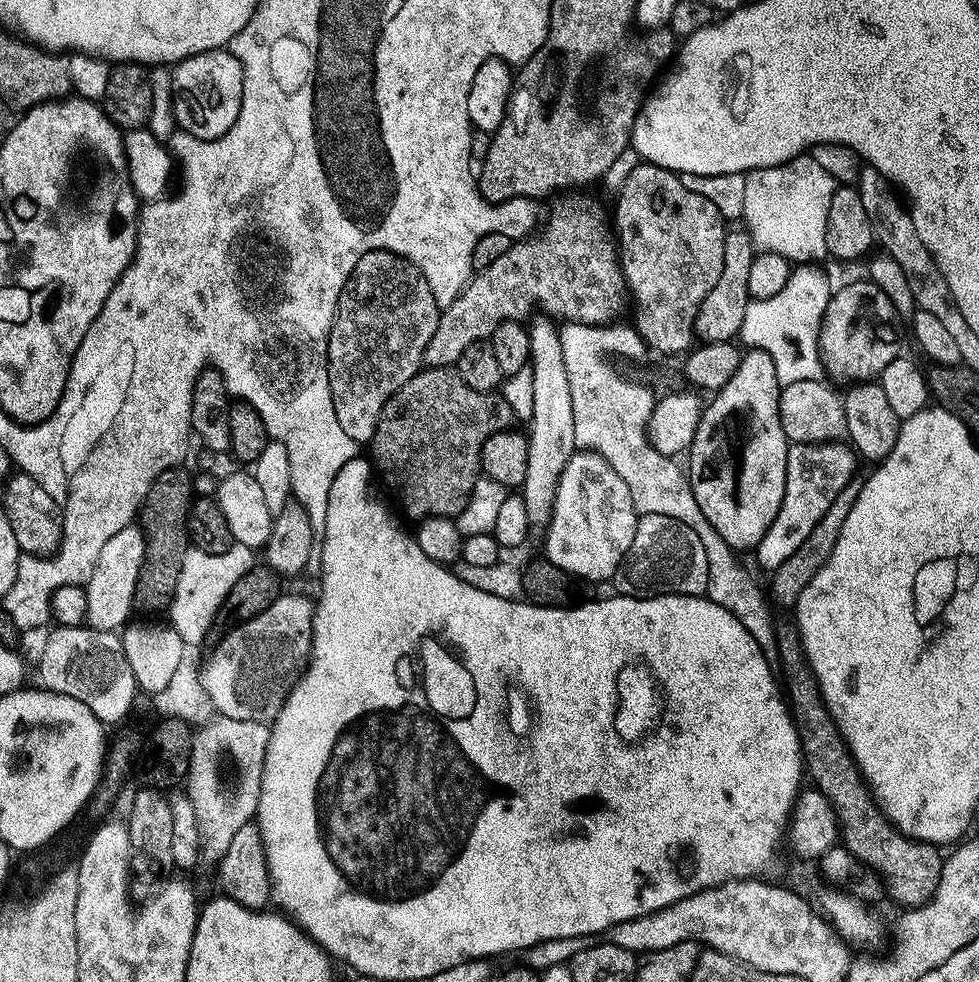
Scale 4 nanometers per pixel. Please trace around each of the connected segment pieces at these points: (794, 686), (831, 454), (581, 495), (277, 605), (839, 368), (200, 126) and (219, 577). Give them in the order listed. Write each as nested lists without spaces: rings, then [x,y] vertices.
[[[777,623],[775,630],[776,656],[784,667],[782,684],[796,722],[796,731],[800,734],[806,772],[810,780],[812,776],[811,783],[819,788],[822,795],[834,806],[836,820],[840,824],[839,839],[842,841],[842,847],[850,850],[854,858],[877,872],[884,882],[884,891],[889,901],[892,899],[894,903],[901,904],[900,908],[904,910],[919,908],[932,900],[939,886],[940,871],[944,864],[941,849],[934,844],[912,840],[888,821],[864,775],[861,774],[847,742],[840,735],[836,719],[824,704],[824,696],[812,669],[808,666],[808,657],[804,655],[804,645],[800,642],[795,623]]]
[[[829,442],[827,444],[792,444],[786,458],[786,490],[778,518],[766,530],[762,542],[756,545],[754,555],[765,570],[782,566],[802,542],[810,535],[810,530],[818,526],[818,518],[830,510],[830,502],[857,475],[858,456],[847,443]]]
[[[576,450],[557,484],[552,516],[544,532],[548,533],[543,555],[554,566],[585,582],[611,581],[634,542],[637,527],[638,513],[626,482],[598,453]]]
[[[281,594],[270,606],[266,606],[266,610],[262,610],[262,614],[225,631],[219,644],[211,649],[212,653],[207,653],[203,667],[199,670],[201,682],[219,715],[232,719],[252,719],[264,724],[275,720],[282,710],[284,700],[300,681],[304,669],[312,659],[313,611],[314,604],[311,599],[308,601],[304,596]]]
[[[867,278],[856,280],[839,289],[826,306],[820,327],[820,360],[833,381],[872,382],[879,378],[901,355],[900,324],[902,317],[894,310],[894,302]]]
[[[215,48],[188,56],[171,69],[171,74],[179,131],[194,134],[194,138],[216,140],[234,126],[242,106],[242,66],[231,51]]]
[[[190,550],[184,555],[184,570],[180,573],[176,595],[173,596],[170,605],[170,624],[181,635],[184,645],[203,645],[207,641],[208,629],[213,627],[216,612],[222,606],[222,602],[233,595],[234,589],[248,572],[247,563],[236,564],[236,555],[235,551],[230,551],[225,556],[215,556],[195,550]]]

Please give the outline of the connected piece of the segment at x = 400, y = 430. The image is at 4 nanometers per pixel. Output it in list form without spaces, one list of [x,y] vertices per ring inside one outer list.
[[[423,367],[414,378],[410,378],[410,382],[406,382],[406,386],[402,386],[397,390],[386,402],[386,406],[382,410],[382,414],[378,418],[378,426],[374,430],[374,438],[370,445],[370,459],[377,477],[384,479],[384,484],[390,491],[396,495],[396,500],[415,518],[427,518],[429,516],[447,516],[455,518],[460,515],[460,512],[466,506],[468,495],[474,490],[478,479],[478,457],[482,446],[486,446],[486,438],[490,438],[490,434],[499,432],[500,429],[509,427],[510,416],[507,411],[498,403],[495,395],[479,392],[471,386],[466,386],[466,382],[462,382],[462,374],[458,374],[455,367],[447,368],[430,368]]]

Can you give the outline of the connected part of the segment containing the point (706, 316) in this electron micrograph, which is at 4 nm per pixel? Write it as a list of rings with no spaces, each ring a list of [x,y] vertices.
[[[747,230],[740,232],[725,231],[722,246],[722,274],[718,282],[714,282],[714,290],[706,294],[696,319],[696,336],[705,344],[714,342],[735,341],[742,330],[742,318],[746,318],[746,306],[750,299],[750,266],[754,266],[754,258],[758,254],[752,244],[751,234]]]

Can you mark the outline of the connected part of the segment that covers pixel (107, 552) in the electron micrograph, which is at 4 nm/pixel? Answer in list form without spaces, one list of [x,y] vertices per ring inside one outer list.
[[[129,526],[118,530],[118,534],[114,534],[106,546],[102,546],[102,554],[98,554],[98,562],[84,588],[87,627],[97,628],[100,632],[116,632],[129,623],[128,615],[134,612],[134,590],[143,561],[144,534],[139,527]]]

